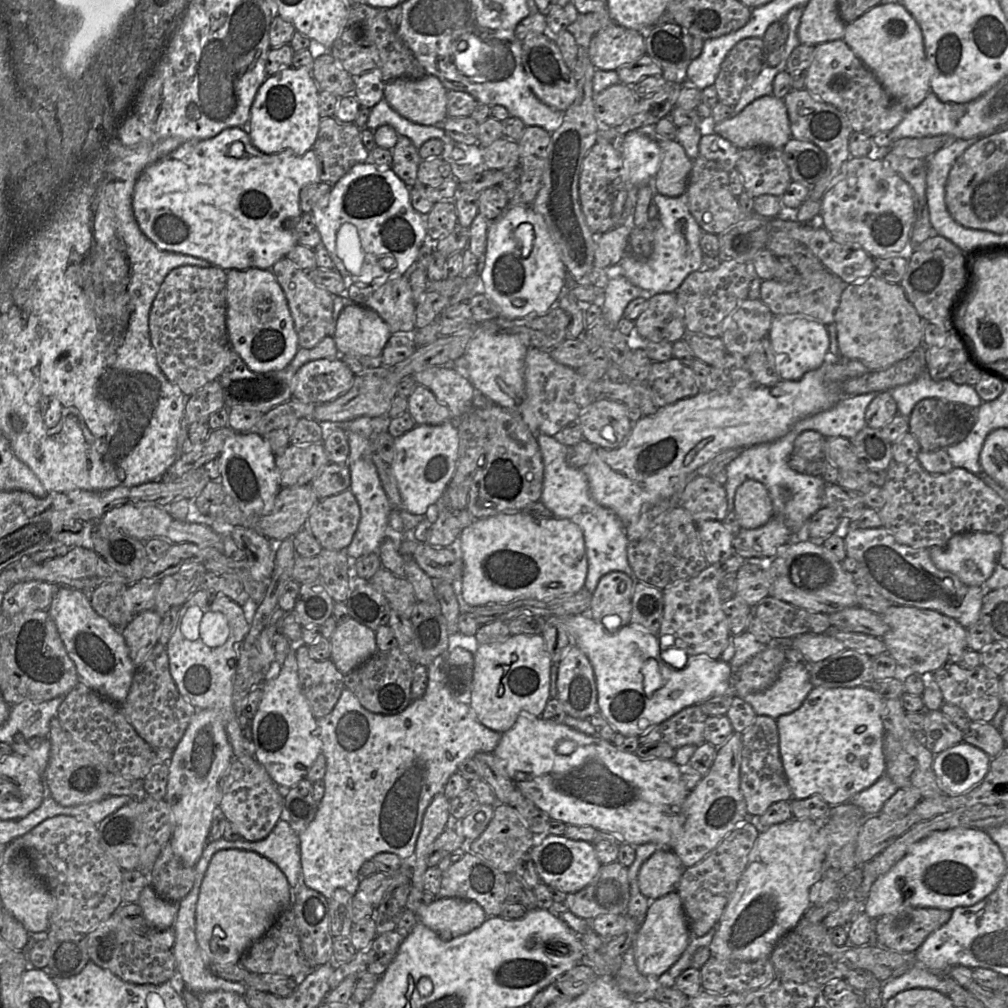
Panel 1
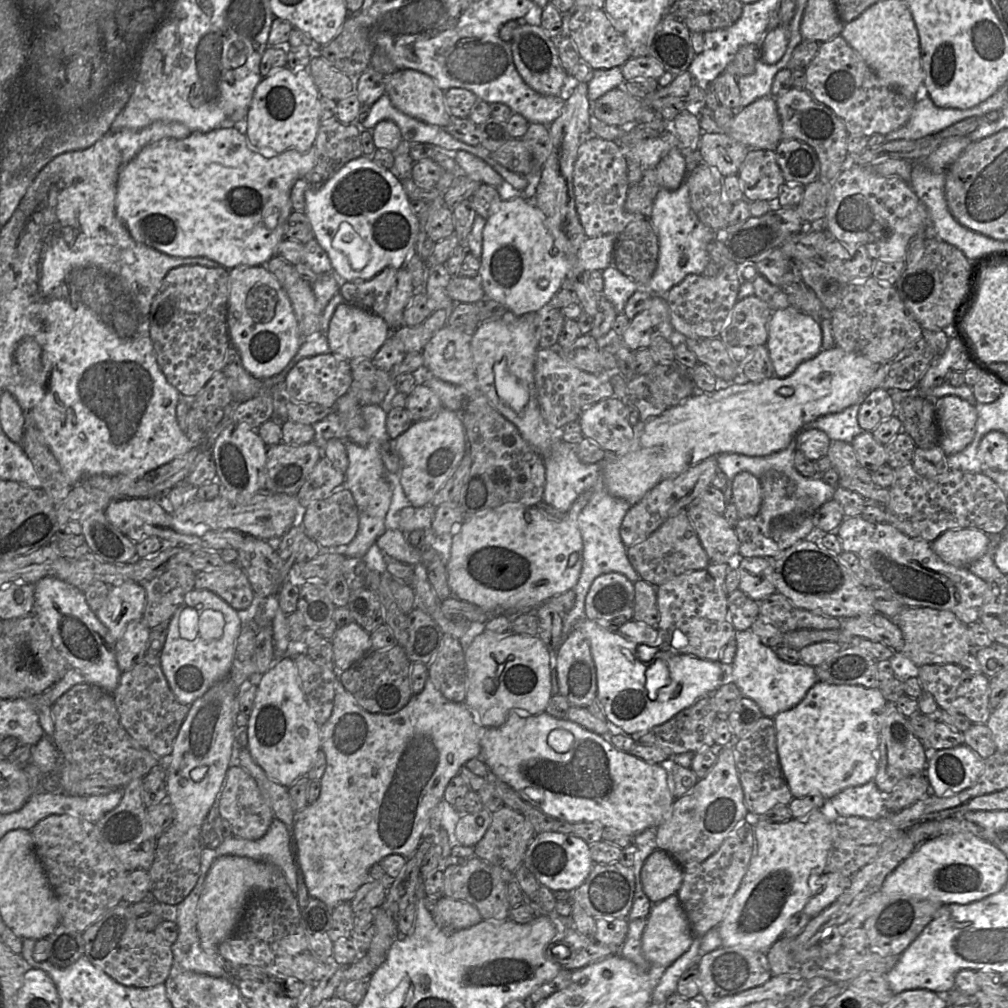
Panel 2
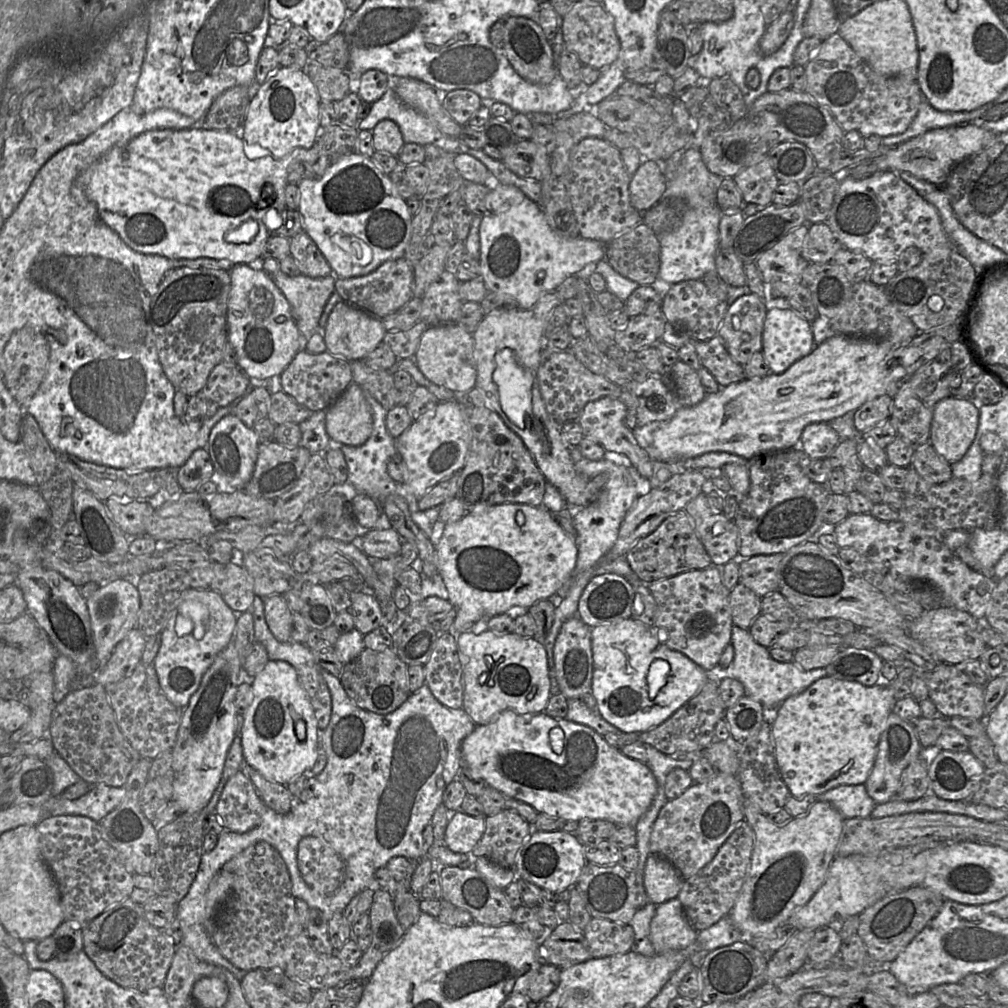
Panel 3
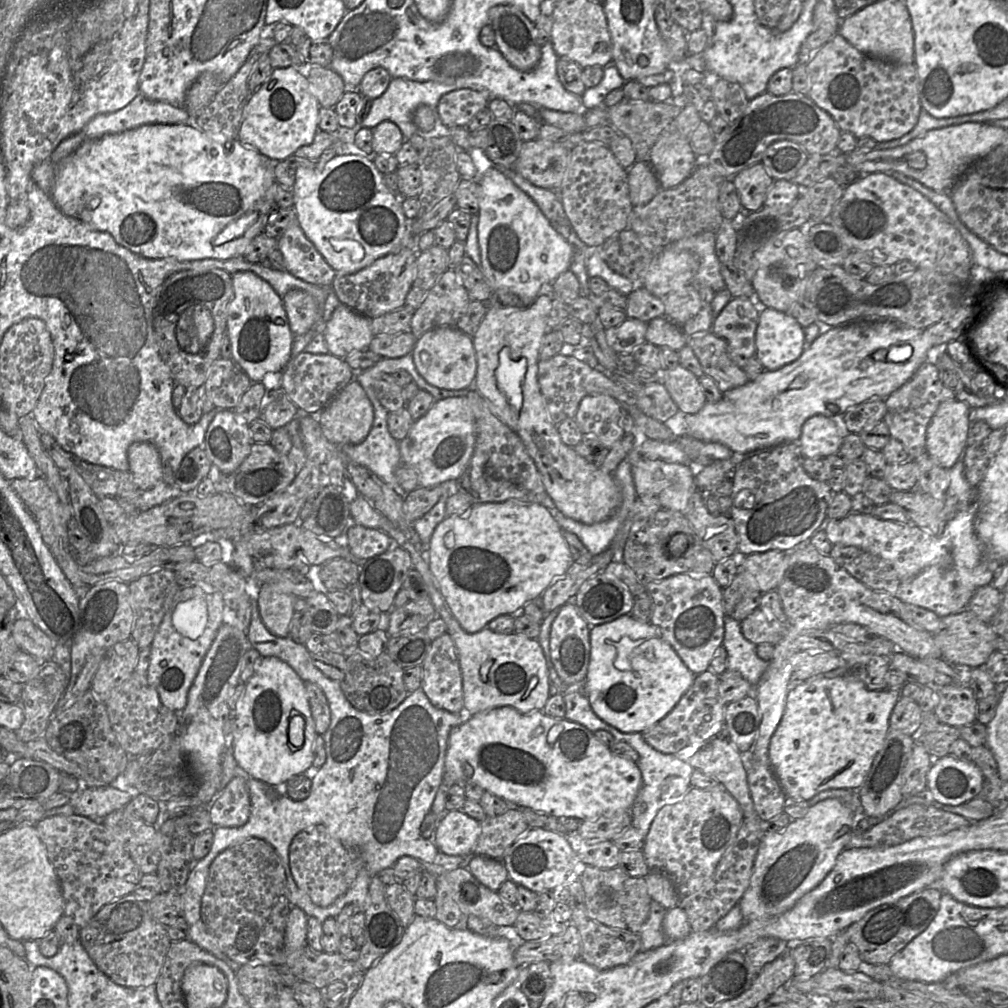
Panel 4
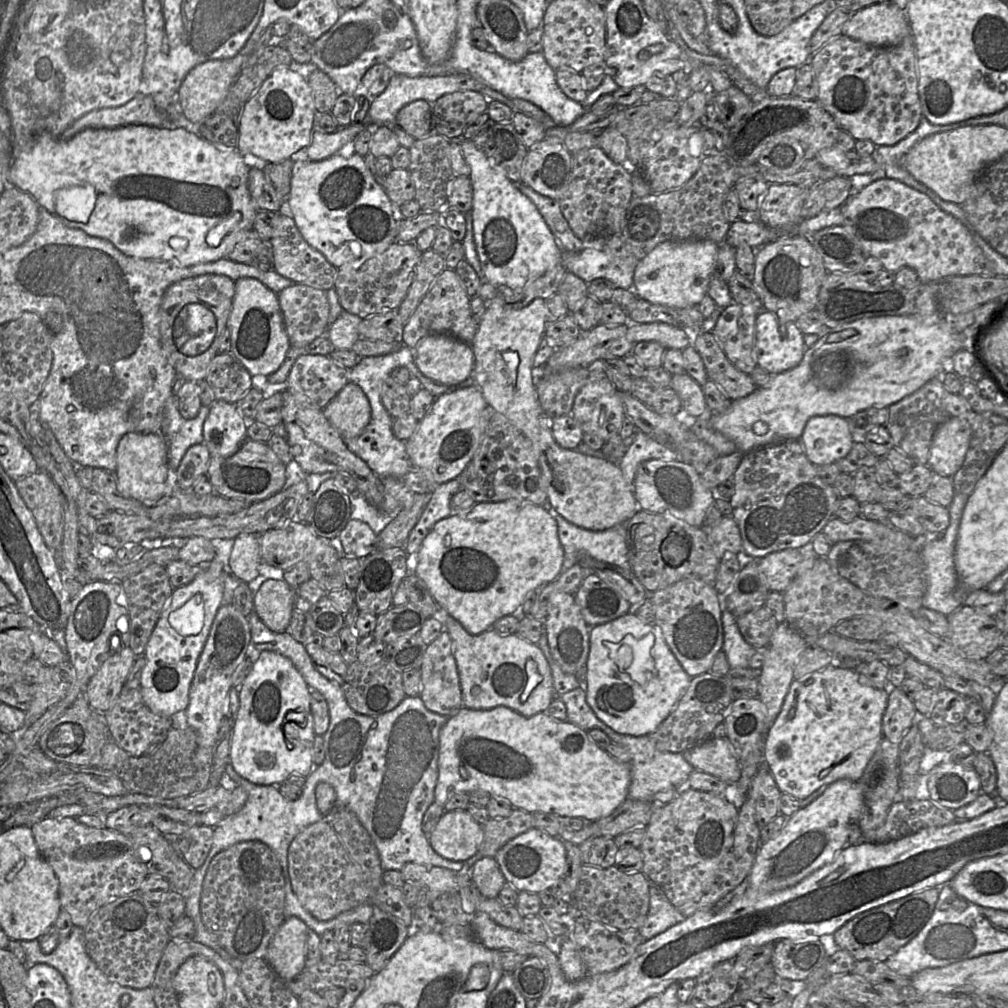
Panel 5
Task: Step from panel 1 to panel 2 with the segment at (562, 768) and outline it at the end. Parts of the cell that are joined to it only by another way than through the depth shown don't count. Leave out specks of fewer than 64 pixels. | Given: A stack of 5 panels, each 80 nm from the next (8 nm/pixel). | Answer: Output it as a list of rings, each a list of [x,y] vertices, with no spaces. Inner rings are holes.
[[[515,709],[509,713],[503,725],[499,727],[487,727],[481,740],[480,758],[494,776],[502,782],[508,784],[524,801],[555,819],[571,823],[600,823],[605,828],[616,829],[628,834],[636,835],[647,828],[657,827],[663,821],[665,813],[671,808],[673,802],[675,801],[675,798],[671,794],[668,786],[668,773],[660,764],[650,764],[631,755],[630,753],[620,751],[612,745],[608,737],[591,732],[567,718],[557,719],[546,712],[531,715],[526,710]]]

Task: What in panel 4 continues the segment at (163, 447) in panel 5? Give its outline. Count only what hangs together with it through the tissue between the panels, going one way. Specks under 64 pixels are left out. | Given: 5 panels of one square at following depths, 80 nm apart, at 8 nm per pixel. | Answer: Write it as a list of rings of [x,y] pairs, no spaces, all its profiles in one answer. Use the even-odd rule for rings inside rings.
[[[135,442],[128,448],[129,473],[141,490],[163,481],[164,466],[158,449],[149,442]]]

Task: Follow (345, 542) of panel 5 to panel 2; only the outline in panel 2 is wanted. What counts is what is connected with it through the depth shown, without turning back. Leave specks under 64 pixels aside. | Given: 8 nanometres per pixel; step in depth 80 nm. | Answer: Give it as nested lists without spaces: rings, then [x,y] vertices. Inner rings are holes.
[[[387,529],[375,543],[384,554],[409,565],[421,563],[422,550],[412,546],[400,529]]]

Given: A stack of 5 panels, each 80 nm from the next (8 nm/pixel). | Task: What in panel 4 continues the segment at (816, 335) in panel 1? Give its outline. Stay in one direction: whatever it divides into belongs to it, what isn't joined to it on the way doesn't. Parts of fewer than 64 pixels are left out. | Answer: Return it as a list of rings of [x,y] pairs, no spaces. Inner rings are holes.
[[[761,308],[756,330],[756,356],[766,371],[796,361],[805,350],[804,328],[788,312]]]

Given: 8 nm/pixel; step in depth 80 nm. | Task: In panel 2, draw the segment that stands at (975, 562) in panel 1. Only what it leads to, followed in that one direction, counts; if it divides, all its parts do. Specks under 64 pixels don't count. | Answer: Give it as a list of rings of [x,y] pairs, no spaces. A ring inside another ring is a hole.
[[[977,528],[953,529],[944,532],[931,544],[944,562],[968,568],[992,550],[992,537]]]

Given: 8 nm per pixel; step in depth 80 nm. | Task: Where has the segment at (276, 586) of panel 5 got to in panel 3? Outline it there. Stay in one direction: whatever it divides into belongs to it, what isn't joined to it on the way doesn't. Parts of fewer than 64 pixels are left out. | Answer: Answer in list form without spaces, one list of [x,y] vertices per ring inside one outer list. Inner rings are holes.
[[[271,595],[263,598],[264,615],[266,623],[280,642],[291,640],[292,612],[289,609],[283,595]]]

